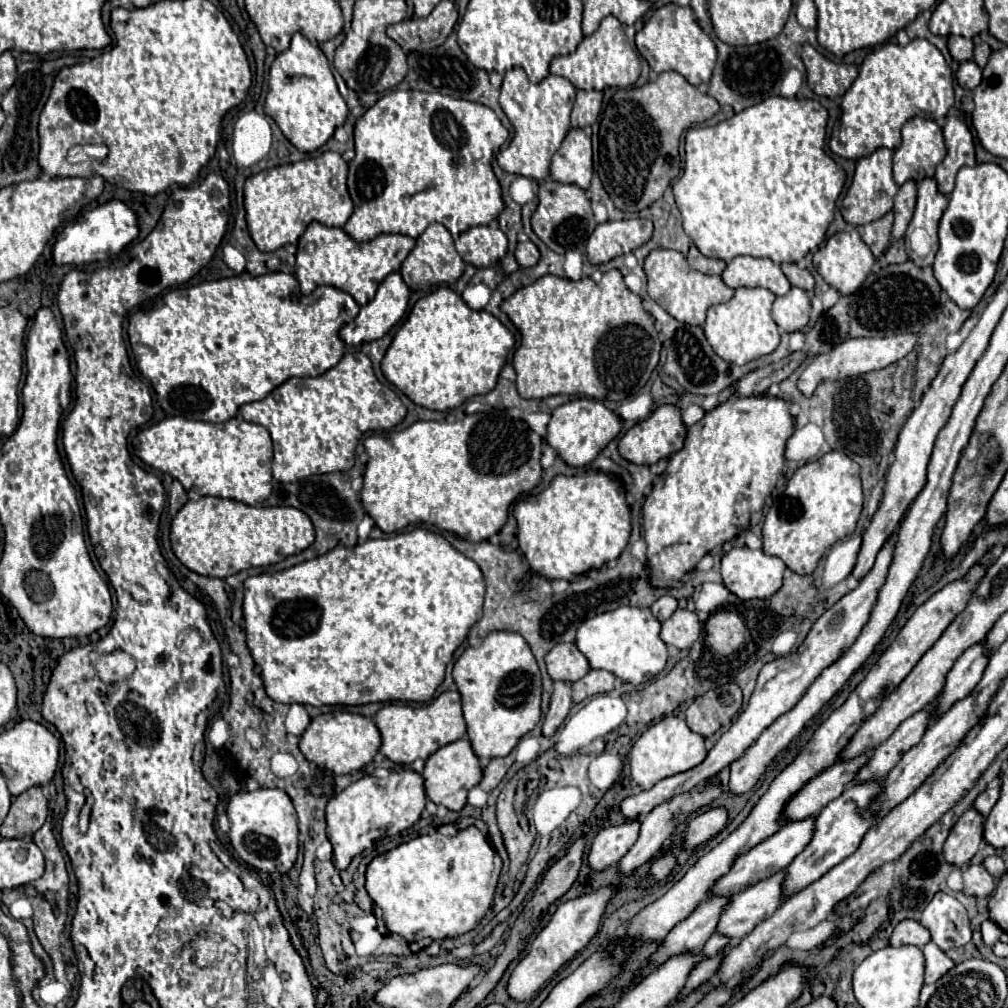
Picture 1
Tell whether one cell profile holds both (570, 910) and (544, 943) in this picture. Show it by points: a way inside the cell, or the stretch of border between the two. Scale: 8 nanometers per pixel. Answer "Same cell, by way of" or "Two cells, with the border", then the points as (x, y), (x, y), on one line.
Same cell, by way of (559, 928)

